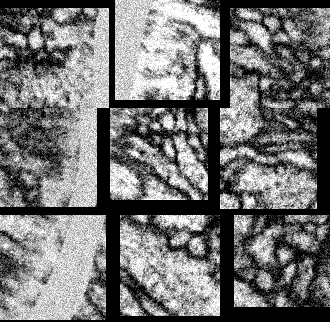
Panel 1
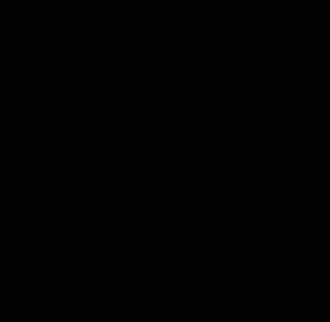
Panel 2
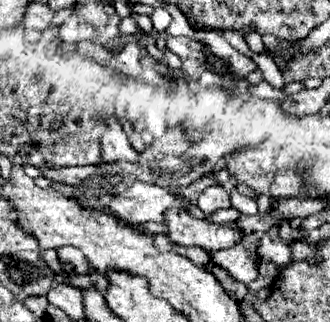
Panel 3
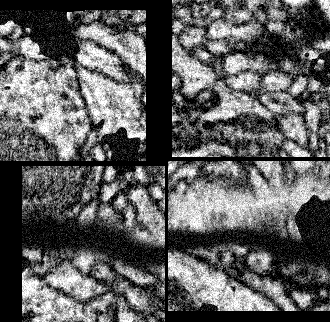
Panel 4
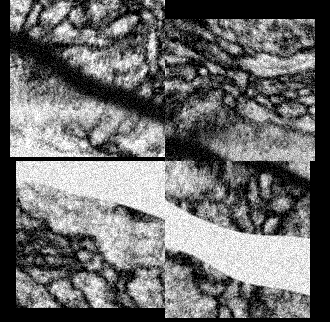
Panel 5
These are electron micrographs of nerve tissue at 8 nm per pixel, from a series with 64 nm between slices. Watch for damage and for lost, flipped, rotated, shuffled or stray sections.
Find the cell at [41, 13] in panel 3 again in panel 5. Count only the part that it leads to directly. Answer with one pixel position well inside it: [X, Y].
[56, 12]

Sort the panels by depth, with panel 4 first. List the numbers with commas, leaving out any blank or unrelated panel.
4, 1, 5, 3

